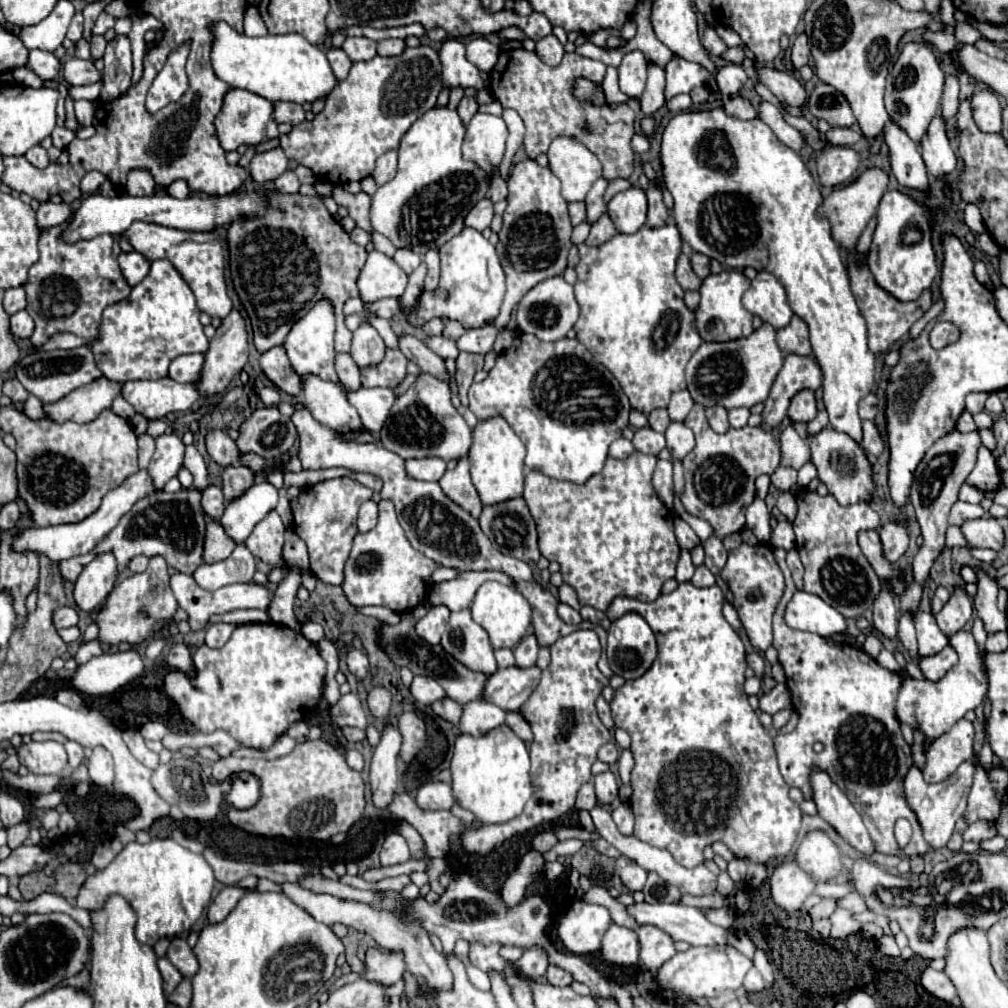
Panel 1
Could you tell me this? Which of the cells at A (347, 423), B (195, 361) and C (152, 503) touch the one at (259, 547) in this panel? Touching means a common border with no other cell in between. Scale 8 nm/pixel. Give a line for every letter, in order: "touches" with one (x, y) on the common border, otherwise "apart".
A: apart
B: apart
C: apart

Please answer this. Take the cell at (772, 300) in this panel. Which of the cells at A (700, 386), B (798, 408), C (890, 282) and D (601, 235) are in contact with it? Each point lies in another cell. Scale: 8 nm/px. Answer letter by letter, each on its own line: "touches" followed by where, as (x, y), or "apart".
A: touches (770, 325)
B: apart
C: apart
D: apart

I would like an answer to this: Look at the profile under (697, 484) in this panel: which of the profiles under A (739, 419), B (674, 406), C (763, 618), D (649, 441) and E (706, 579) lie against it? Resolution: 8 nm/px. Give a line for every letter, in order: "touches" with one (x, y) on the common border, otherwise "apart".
A: touches (739, 427)
B: touches (688, 412)
C: touches (725, 563)
D: apart
E: touches (710, 570)

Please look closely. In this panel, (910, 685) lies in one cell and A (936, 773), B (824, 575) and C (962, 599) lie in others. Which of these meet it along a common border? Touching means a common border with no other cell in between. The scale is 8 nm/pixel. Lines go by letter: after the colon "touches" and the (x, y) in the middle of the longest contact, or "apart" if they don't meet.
A: touches (945, 731)
B: apart
C: touches (956, 632)

